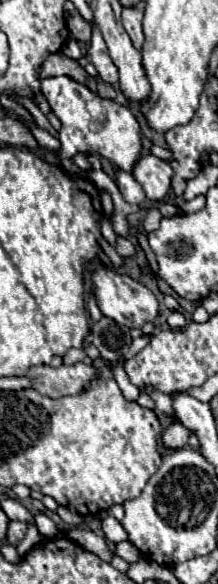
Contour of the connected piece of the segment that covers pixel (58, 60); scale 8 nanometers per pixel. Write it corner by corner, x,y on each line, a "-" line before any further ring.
55,52
49,54
41,66
41,74
39,78
53,78
53,76
69,76
75,82
87,86
91,92
95,92
95,82
87,76
87,72
79,66
79,62
71,60
69,56
65,56
63,52

